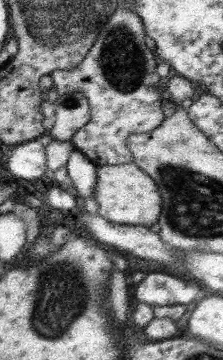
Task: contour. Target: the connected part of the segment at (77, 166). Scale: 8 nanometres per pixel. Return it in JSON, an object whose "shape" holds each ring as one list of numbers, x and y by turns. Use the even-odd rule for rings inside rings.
{"shape":[[73,148,65,167,72,179,76,197,93,196,97,183,97,166,83,152]]}

